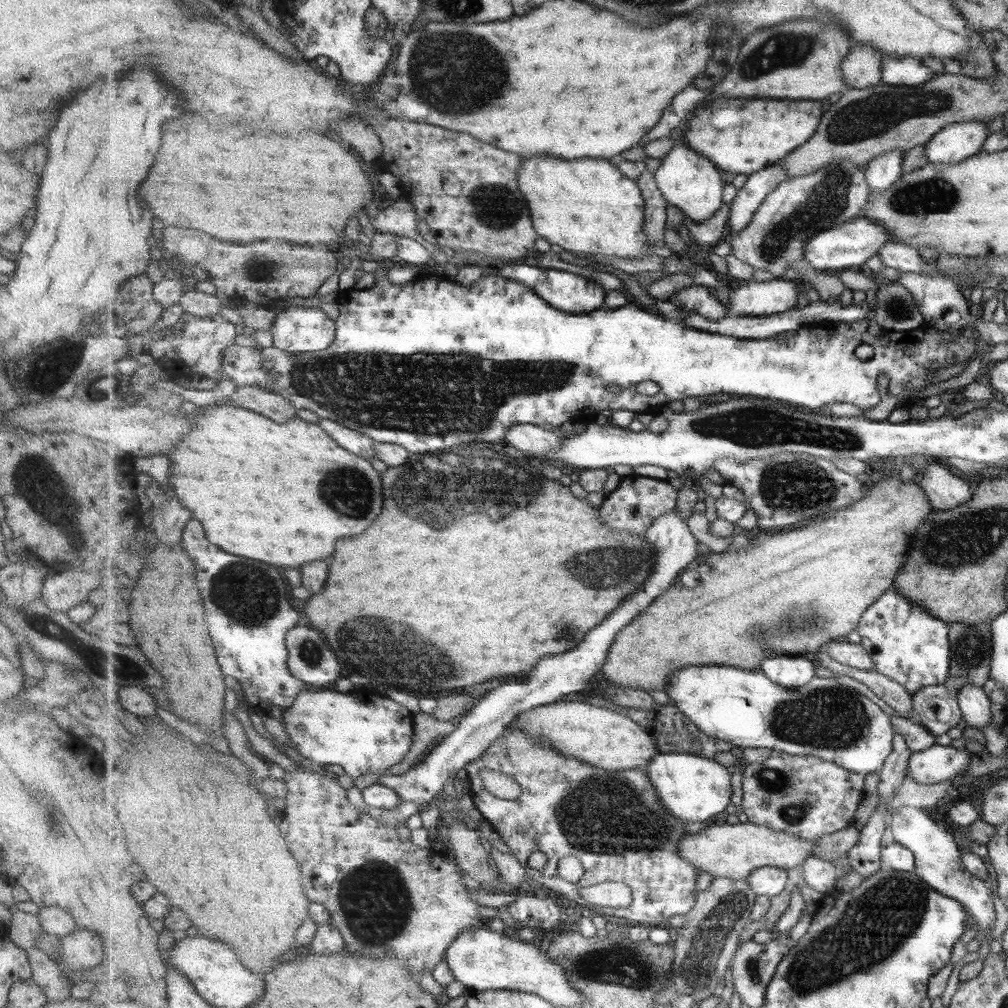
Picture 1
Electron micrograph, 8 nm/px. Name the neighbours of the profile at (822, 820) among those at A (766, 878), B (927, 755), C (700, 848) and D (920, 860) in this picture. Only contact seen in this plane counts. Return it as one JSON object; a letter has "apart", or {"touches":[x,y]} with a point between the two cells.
{"A":"apart","B":"apart","C":{"touches":[781,831]},"D":"apart"}

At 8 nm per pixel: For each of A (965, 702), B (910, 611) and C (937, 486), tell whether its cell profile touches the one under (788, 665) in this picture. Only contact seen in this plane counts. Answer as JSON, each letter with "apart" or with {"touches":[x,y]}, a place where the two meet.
{"A":"apart","B":"apart","C":"apart"}

